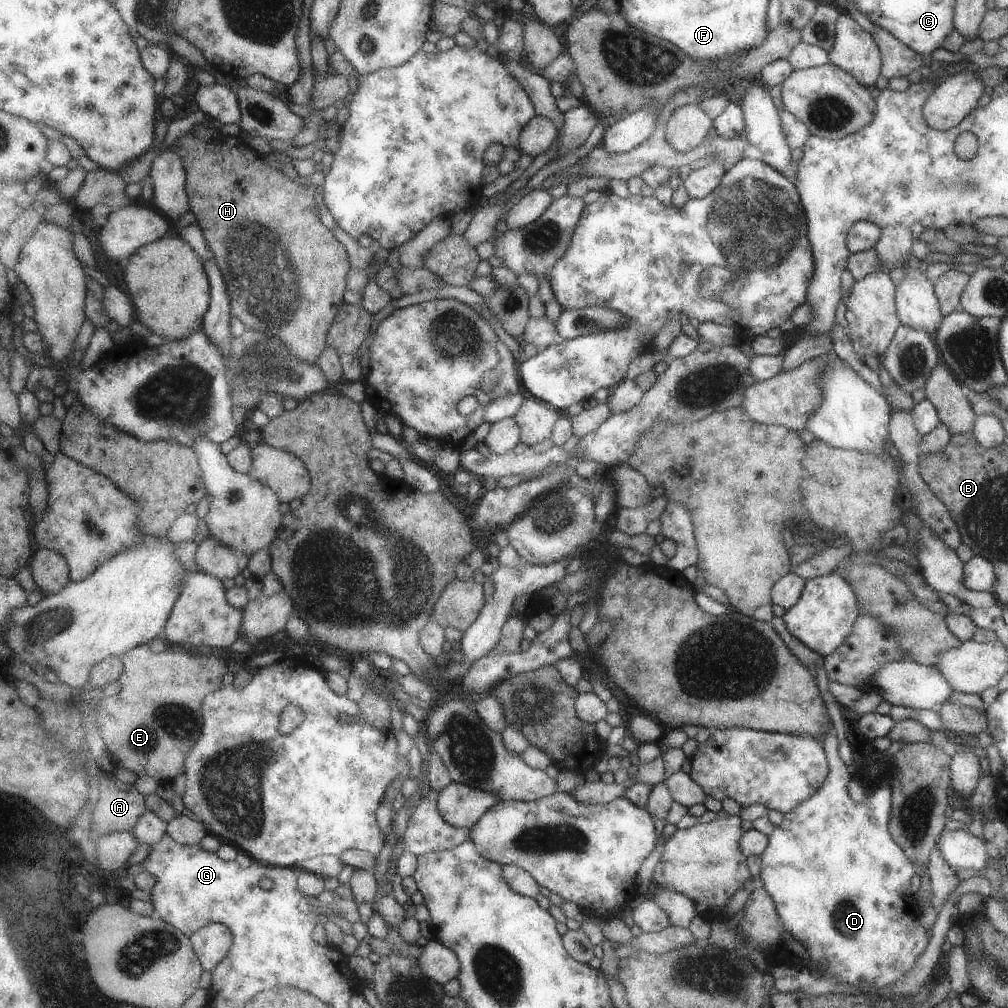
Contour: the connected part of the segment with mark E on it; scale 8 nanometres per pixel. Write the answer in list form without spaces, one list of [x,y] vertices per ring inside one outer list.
[[[147,643],[123,653],[121,658],[124,664],[124,673],[120,676],[121,692],[101,700],[101,706],[96,710],[97,724],[117,766],[128,768],[138,775],[149,775],[159,784],[165,782],[169,786],[175,776],[186,772],[186,758],[203,730],[202,702],[224,686],[221,680],[229,670],[227,662],[210,654],[190,654],[173,648],[155,653],[151,652]]]

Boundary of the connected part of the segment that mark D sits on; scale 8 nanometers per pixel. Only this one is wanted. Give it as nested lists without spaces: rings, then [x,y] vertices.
[[[828,724],[824,733],[820,736],[822,747],[828,764],[828,773],[819,788],[809,797],[801,802],[795,809],[782,816],[781,822],[768,834],[767,844],[758,854],[760,860],[760,873],[758,877],[762,882],[762,889],[773,899],[777,908],[778,917],[781,919],[782,928],[795,940],[798,940],[806,949],[810,961],[814,964],[816,971],[813,976],[827,977],[833,982],[842,983],[859,991],[870,989],[885,989],[901,977],[905,977],[915,966],[918,956],[924,951],[928,943],[928,931],[919,922],[918,907],[915,898],[909,888],[909,879],[916,873],[916,866],[908,860],[904,852],[891,840],[887,828],[887,819],[890,807],[890,778],[877,781],[877,787],[873,794],[863,799],[863,802],[853,802],[846,791],[849,779],[846,766],[837,755],[837,738],[833,725]]]

